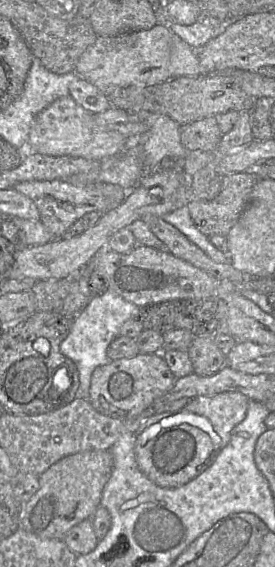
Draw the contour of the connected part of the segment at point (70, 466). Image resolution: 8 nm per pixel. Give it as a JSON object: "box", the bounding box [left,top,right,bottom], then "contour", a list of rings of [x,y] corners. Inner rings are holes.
{"box":[19,450,112,540],"contour":[[[110,450],[84,451],[60,459],[39,476],[38,491],[22,504],[19,527],[43,538],[63,540],[73,526],[91,519],[101,506],[103,488],[112,469]]]}

